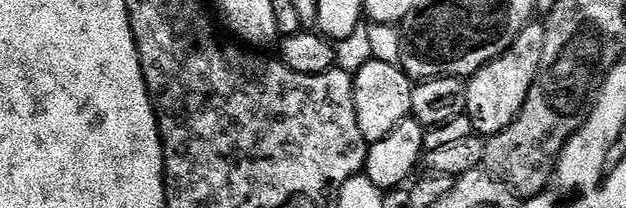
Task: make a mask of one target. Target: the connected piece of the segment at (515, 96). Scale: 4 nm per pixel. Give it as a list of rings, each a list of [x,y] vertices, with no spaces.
[[[545,22],[526,23],[503,55],[497,55],[492,62],[483,65],[475,75],[469,76],[466,83],[464,114],[470,118],[479,136],[499,135],[505,127],[512,125],[512,121],[520,113],[528,97],[528,89],[532,89],[532,81],[536,77],[540,57],[544,53],[545,32]]]

